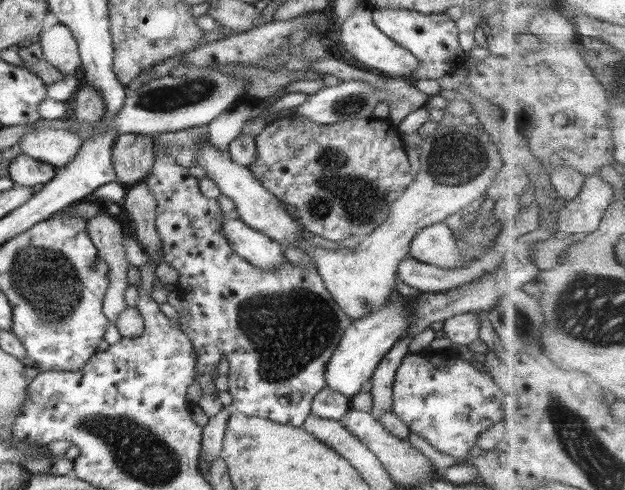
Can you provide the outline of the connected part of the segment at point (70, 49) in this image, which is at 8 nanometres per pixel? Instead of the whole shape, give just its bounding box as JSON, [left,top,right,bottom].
[37,24,81,76]

